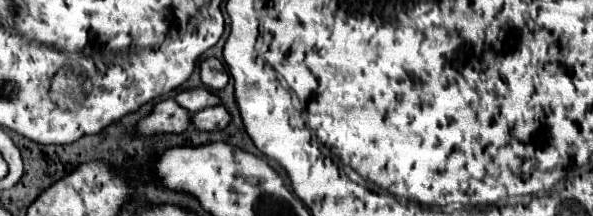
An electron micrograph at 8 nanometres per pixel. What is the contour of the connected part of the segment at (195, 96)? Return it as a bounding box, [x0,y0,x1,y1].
[175,88,219,114]

